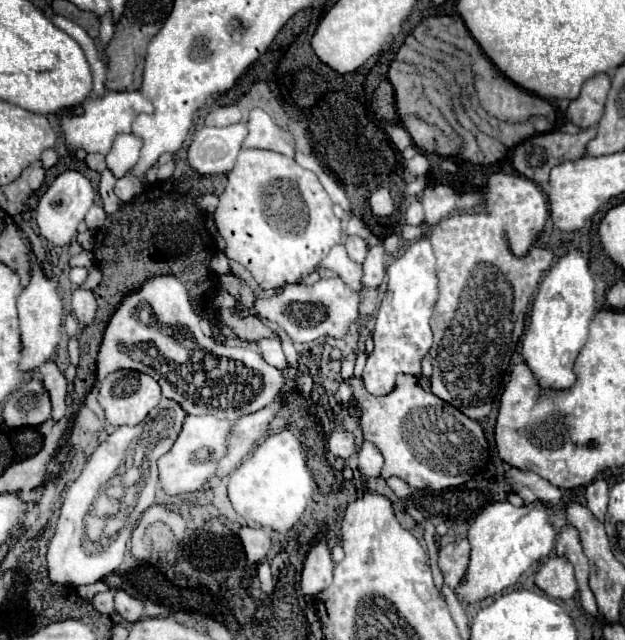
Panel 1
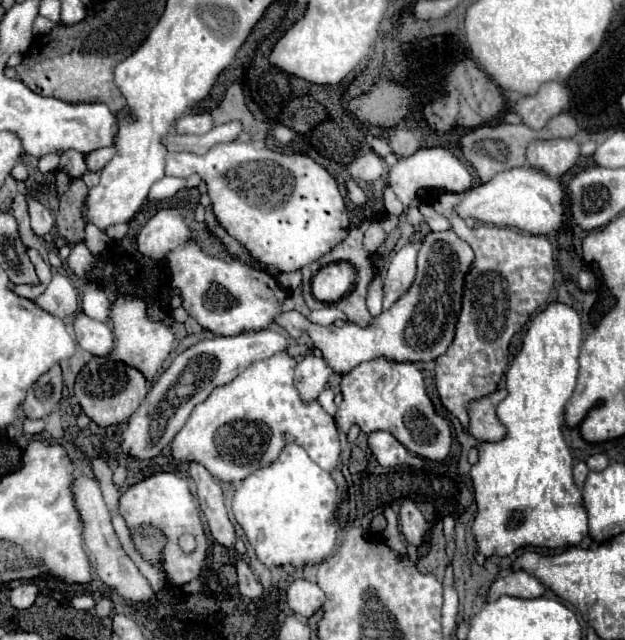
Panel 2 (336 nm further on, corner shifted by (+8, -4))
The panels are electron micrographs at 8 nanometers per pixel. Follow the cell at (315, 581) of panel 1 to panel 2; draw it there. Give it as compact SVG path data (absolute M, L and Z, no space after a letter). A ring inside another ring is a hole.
M296 580L288 588L288 604L296 614L310 618L322 608L324 594L318 584L308 580Z

